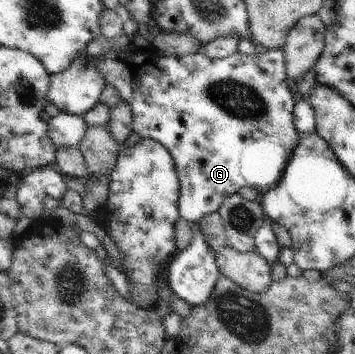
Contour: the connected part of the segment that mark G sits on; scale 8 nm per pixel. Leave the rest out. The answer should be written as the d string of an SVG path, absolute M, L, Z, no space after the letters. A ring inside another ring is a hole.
M149 45L145 48L131 48L119 52L109 51L95 60L98 62L100 71L104 74L106 84L112 84L112 87L121 95L121 99L126 100L131 105L134 132L137 132L143 139L153 139L160 142L174 158L180 182L178 209L180 216L185 220L190 223L200 221L204 216L217 211L223 200L233 193L237 193L240 188L256 188L264 194L280 183L294 148L300 141L300 134L294 127L293 113L296 101L293 92L287 85L287 79L289 78L286 75L285 51L282 48L268 50L258 48L257 52L251 55L246 55L246 53L237 50L225 58L211 59L199 52L184 57L177 55L165 56Z

